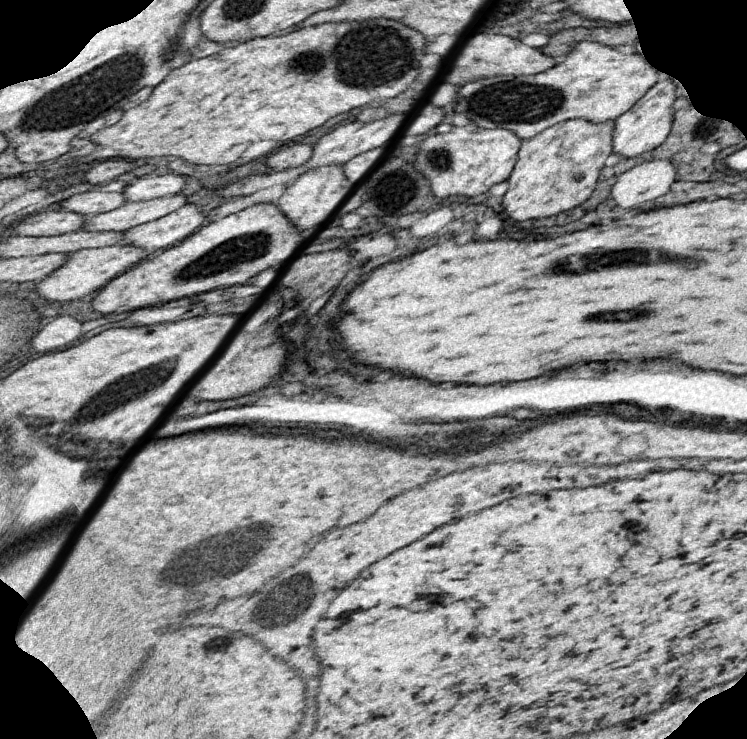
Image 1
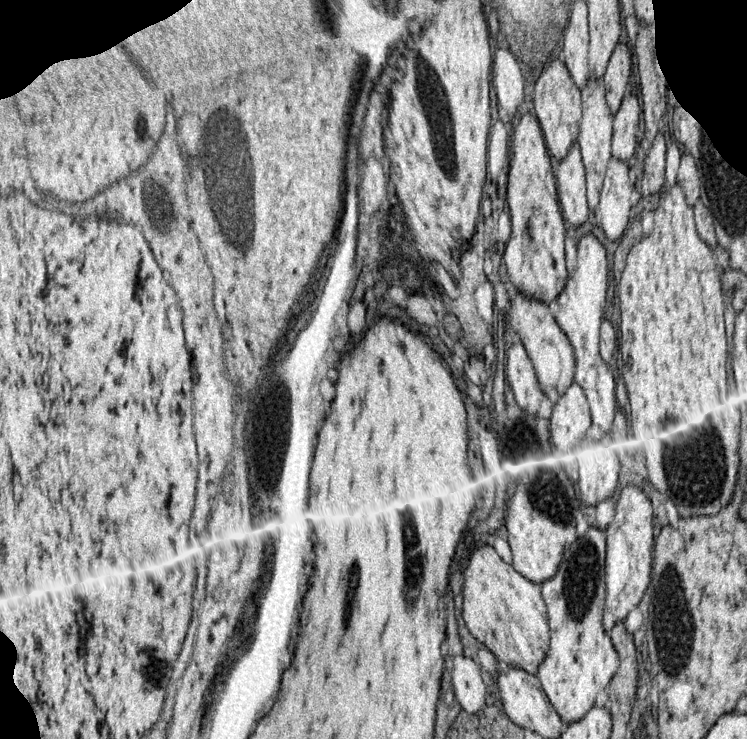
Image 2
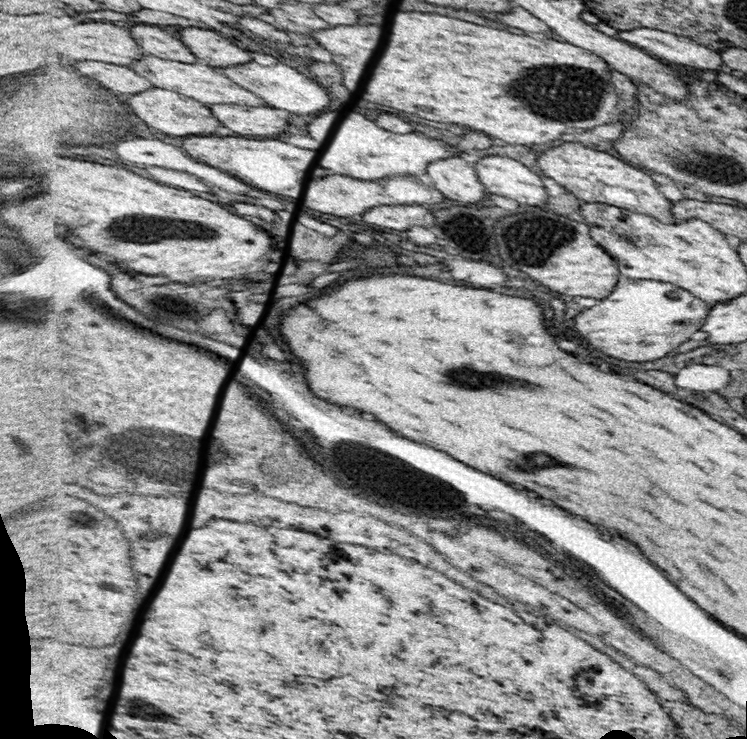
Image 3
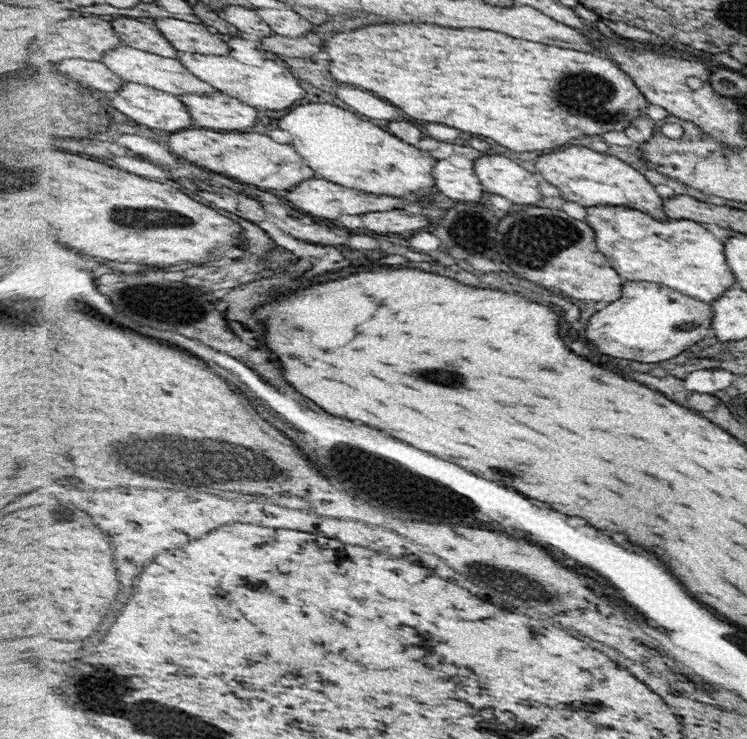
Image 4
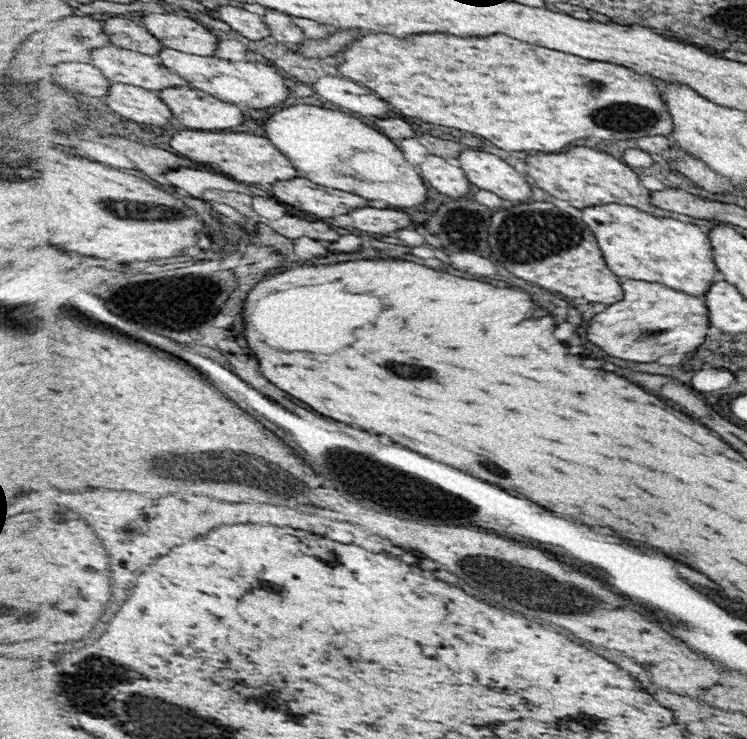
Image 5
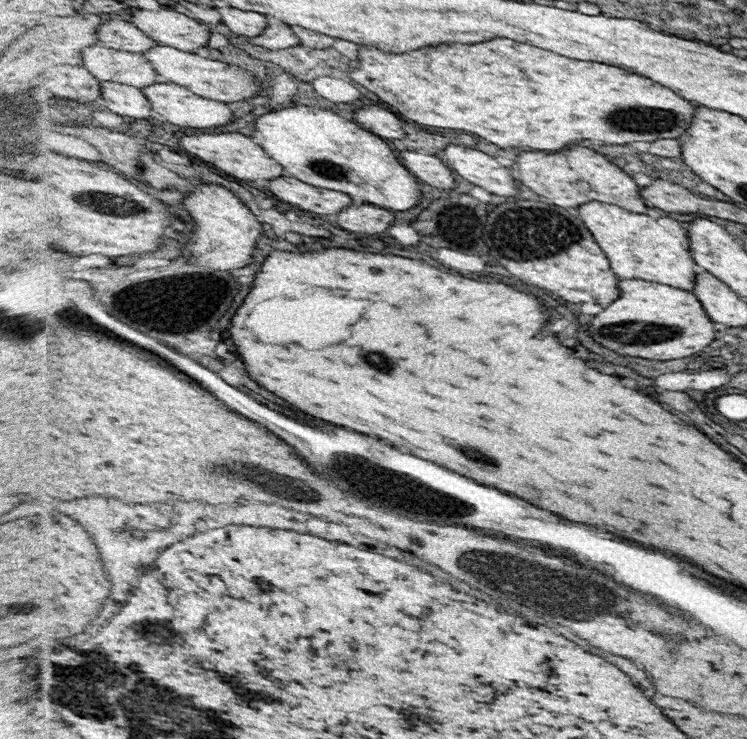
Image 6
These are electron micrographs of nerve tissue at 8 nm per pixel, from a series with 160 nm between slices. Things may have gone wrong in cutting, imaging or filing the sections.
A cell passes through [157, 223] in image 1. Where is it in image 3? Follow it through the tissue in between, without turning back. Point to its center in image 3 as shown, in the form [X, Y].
[246, 121]

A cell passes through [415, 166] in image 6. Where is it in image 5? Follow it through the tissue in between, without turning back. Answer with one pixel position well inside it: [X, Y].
[450, 179]

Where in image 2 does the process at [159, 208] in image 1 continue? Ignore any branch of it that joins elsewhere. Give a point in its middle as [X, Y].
[595, 144]

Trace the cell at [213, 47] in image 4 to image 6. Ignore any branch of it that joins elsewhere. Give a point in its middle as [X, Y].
[171, 28]

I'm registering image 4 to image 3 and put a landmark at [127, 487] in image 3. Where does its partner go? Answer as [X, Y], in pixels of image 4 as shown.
[110, 480]

